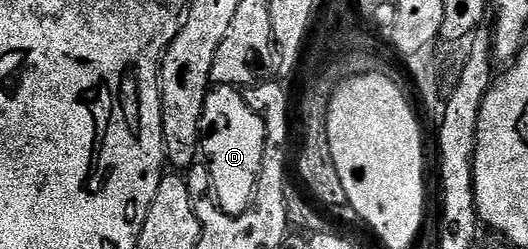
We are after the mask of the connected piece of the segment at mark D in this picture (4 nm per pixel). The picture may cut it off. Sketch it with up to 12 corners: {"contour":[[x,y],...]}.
{"contour":[[211,89],[202,150],[226,214],[257,205],[266,122],[241,89]]}

